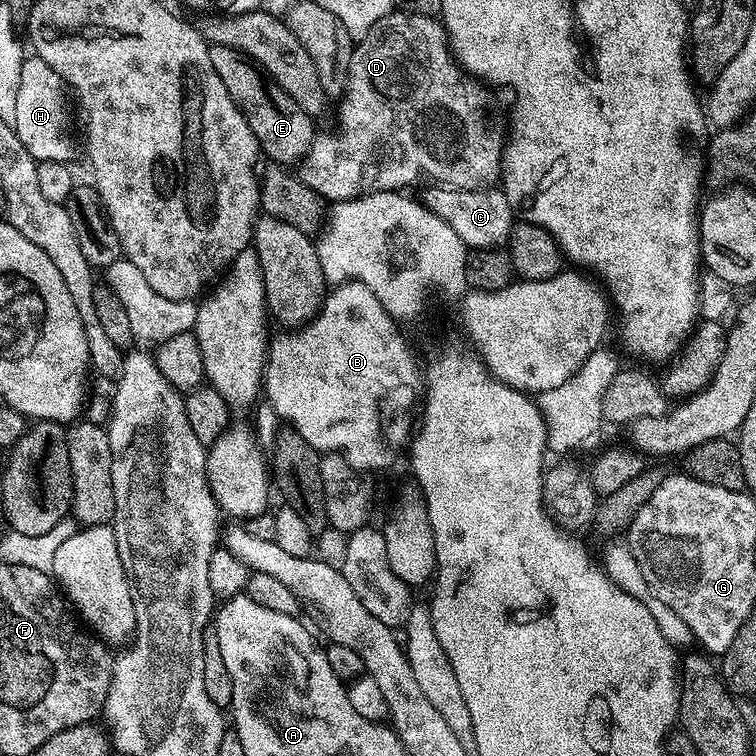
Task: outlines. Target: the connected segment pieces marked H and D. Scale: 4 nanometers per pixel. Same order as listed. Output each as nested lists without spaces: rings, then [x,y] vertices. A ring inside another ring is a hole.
[[[25,57],[18,92],[15,94],[15,118],[12,125],[22,144],[38,162],[72,161],[76,148],[68,137],[68,124],[72,118],[70,102],[72,100],[67,85],[54,69],[40,57]]]
[[[393,10],[369,30],[366,38],[361,39],[353,47],[348,71],[348,89],[339,101],[339,104],[341,103],[340,136],[320,134],[312,141],[312,148],[308,151],[300,168],[303,182],[328,202],[350,200],[363,196],[365,193],[408,190],[406,188],[411,184],[419,182],[420,176],[425,176],[433,185],[461,188],[467,192],[491,189],[493,186],[499,185],[502,180],[502,165],[506,147],[506,120],[500,117],[500,112],[496,109],[496,100],[494,97],[488,96],[488,91],[490,91],[489,85],[467,72],[453,56],[447,31],[439,19],[419,16],[403,10]]]

